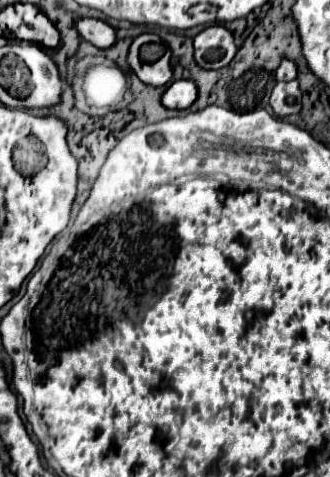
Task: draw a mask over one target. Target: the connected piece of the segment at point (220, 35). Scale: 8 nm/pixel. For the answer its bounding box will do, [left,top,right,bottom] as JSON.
[195,25,235,69]

